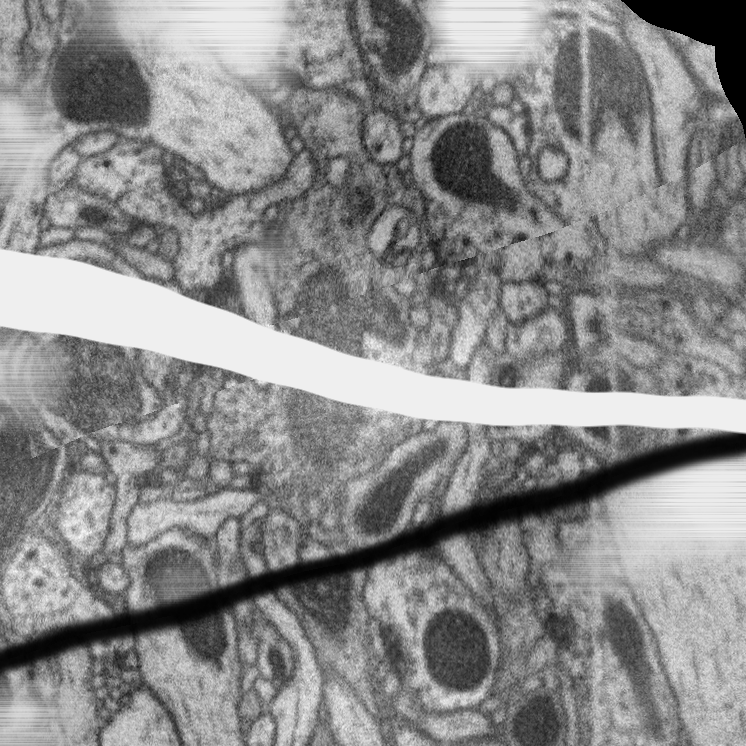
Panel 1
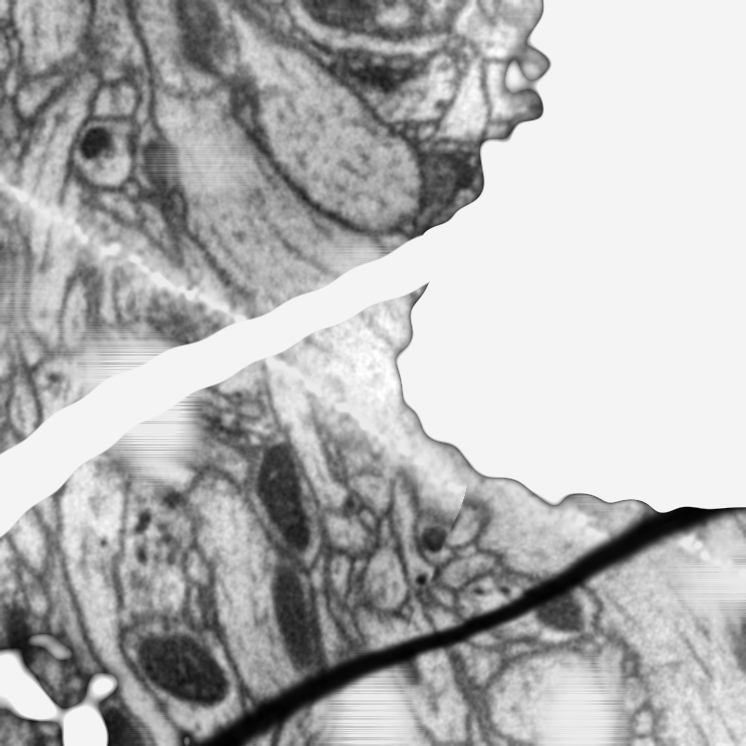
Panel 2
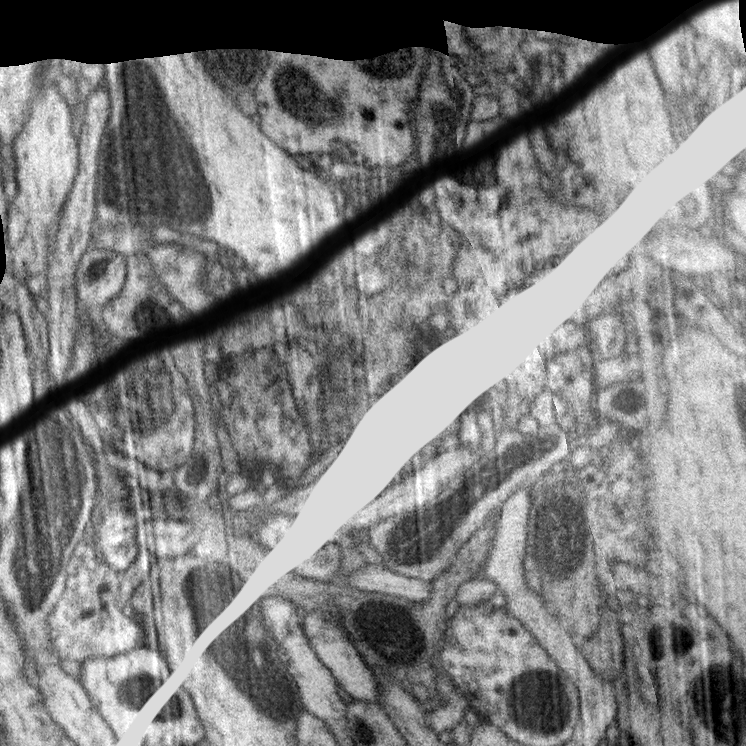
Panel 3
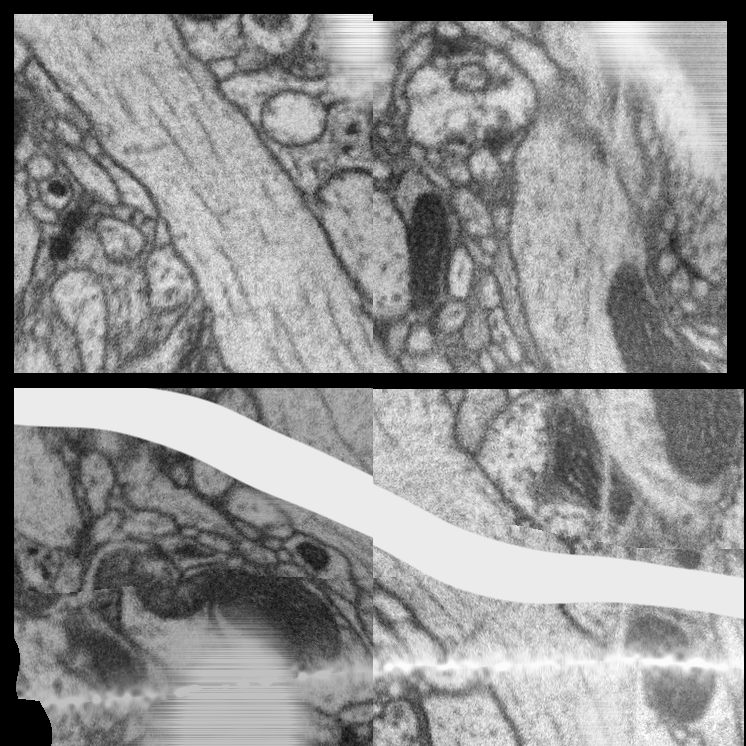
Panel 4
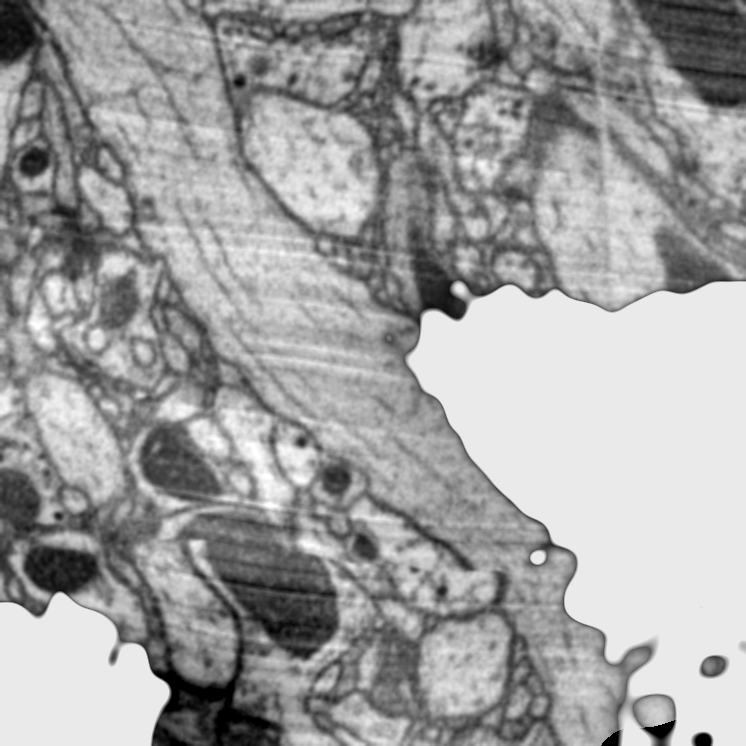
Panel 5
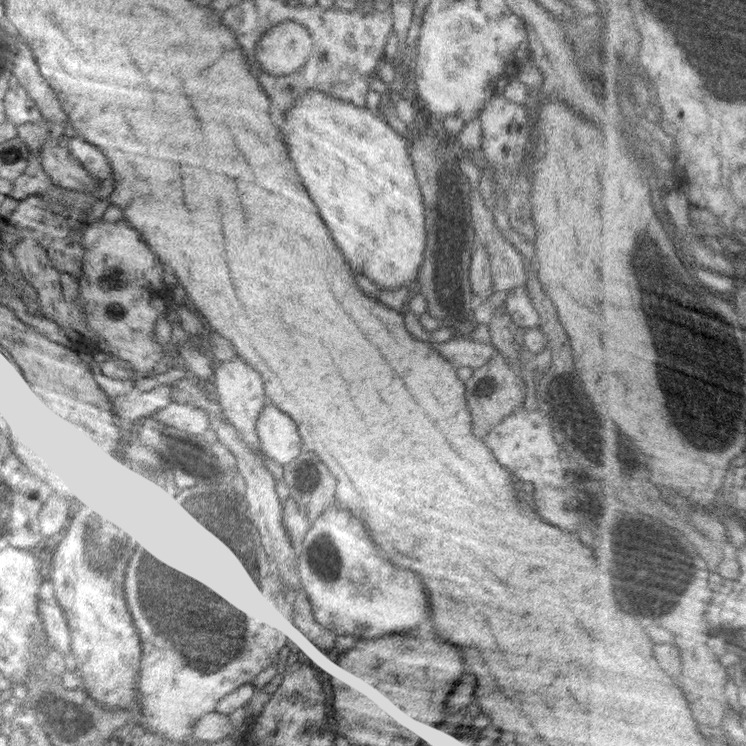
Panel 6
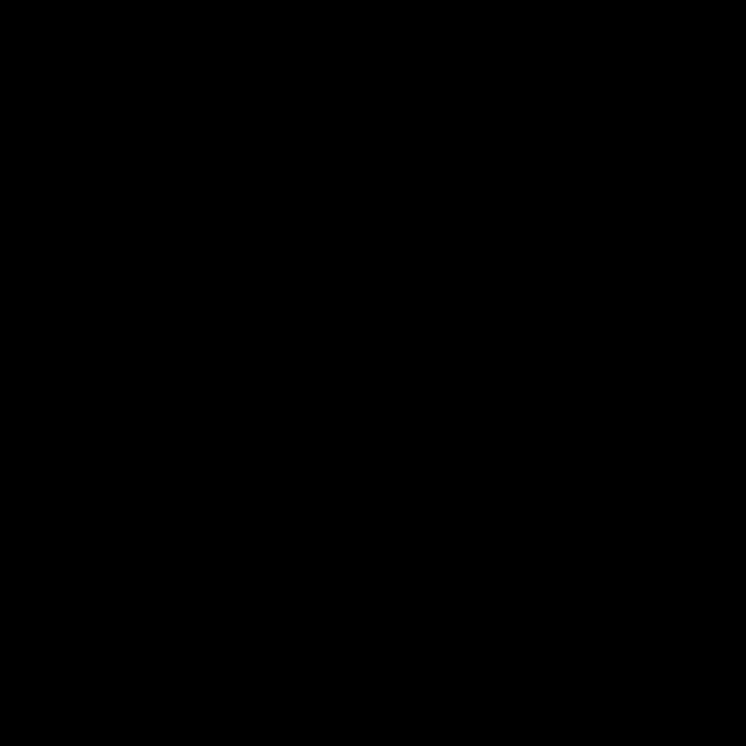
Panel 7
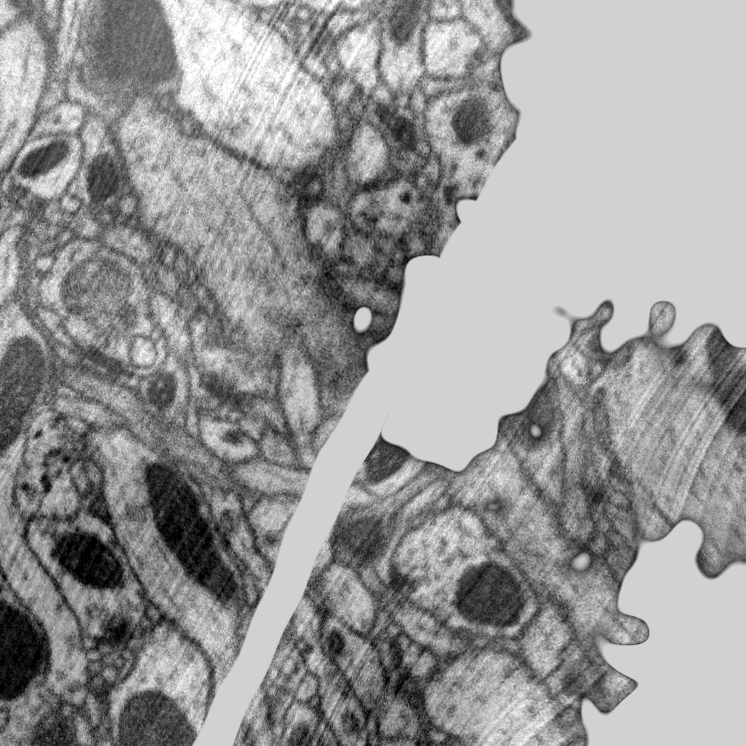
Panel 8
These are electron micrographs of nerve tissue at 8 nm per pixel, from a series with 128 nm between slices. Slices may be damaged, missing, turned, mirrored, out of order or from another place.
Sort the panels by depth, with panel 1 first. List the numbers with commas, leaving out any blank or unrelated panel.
1, 3, 8, 2, 5, 6, 4

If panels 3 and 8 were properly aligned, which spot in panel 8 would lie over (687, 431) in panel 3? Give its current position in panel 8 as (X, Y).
(664, 374)

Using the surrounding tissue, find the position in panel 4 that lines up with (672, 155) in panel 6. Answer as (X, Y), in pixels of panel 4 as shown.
(666, 221)

